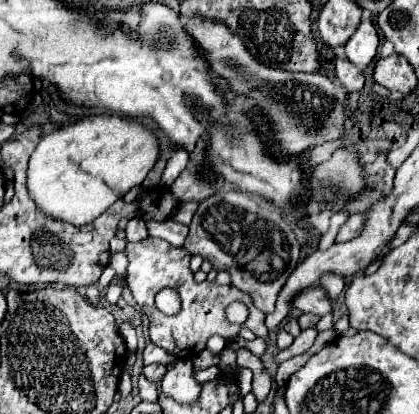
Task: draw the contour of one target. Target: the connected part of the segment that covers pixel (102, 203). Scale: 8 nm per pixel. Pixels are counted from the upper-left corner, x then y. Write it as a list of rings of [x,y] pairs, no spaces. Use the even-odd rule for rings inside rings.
[[[119,114],[85,116],[83,120],[71,126],[59,128],[41,138],[27,166],[27,192],[45,216],[53,220],[63,220],[73,226],[91,224],[91,220],[101,216],[109,206],[113,206],[129,190],[142,185],[143,178],[147,176],[147,172],[153,168],[157,160],[157,154],[159,154],[159,148],[157,148],[155,134],[143,128],[141,124],[129,122]]]

